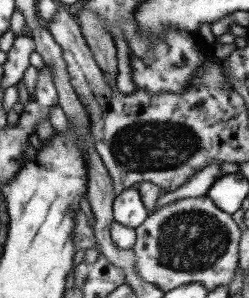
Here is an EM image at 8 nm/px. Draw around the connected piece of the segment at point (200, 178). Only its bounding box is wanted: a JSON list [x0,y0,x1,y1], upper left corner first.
[151,160,221,212]

